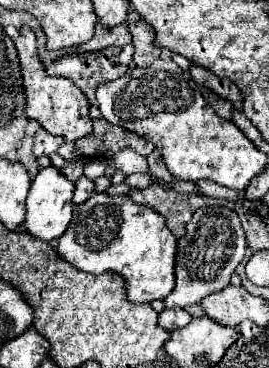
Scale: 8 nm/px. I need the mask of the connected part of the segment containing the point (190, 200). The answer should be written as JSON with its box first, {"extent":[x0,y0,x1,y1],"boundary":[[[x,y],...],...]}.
{"extent":[129,184,217,238],"boundary":[[[151,184],[145,190],[131,190],[129,196],[135,202],[143,202],[155,210],[161,210],[161,214],[165,214],[167,218],[167,226],[171,226],[169,230],[173,230],[177,238],[183,236],[185,224],[193,216],[193,208],[203,208],[205,204],[215,204],[217,200],[217,198],[209,198],[201,194],[165,190],[165,188],[159,188],[157,184]]]}

